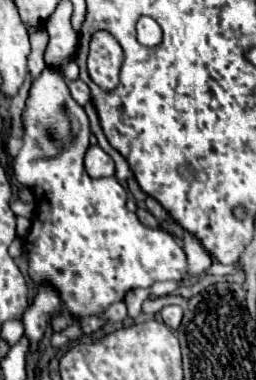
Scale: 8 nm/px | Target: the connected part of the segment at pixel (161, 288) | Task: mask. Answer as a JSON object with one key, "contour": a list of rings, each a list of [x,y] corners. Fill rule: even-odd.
{"contour":[[[167,281],[167,283],[157,283],[157,285],[153,285],[153,287],[149,289],[149,293],[155,295],[155,297],[163,297],[163,295],[173,293],[173,291],[179,289],[179,287],[181,287],[181,281]]]}

